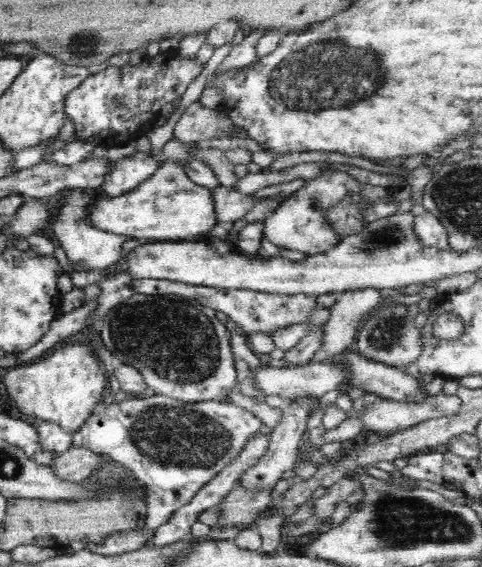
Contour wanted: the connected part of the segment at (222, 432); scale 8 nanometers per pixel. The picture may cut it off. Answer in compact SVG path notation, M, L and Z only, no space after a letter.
M152 395L151 397L139 398L138 396L132 396L124 399L122 402L114 401L113 404L104 408L104 412L93 413L86 418L82 423L82 426L73 434L74 445L84 445L94 452L99 454L108 454L111 457L111 460L116 462L116 464L122 465L126 470L130 470L140 481L148 485L148 497L147 497L147 515L145 518L145 523L143 528L147 529L150 532L155 531L162 524L166 524L173 512L176 512L178 509L181 509L183 506L186 506L193 498L194 495L198 492L198 489L204 484L207 483L212 477L217 475L217 472L222 470L222 467L230 464L240 452L242 452L242 447L250 440L250 437L256 431L257 422L254 419L252 412L248 409L244 409L242 406L235 405L232 402L223 402L223 401L206 401L206 402L195 402L187 403L182 400L171 396L164 395Z

